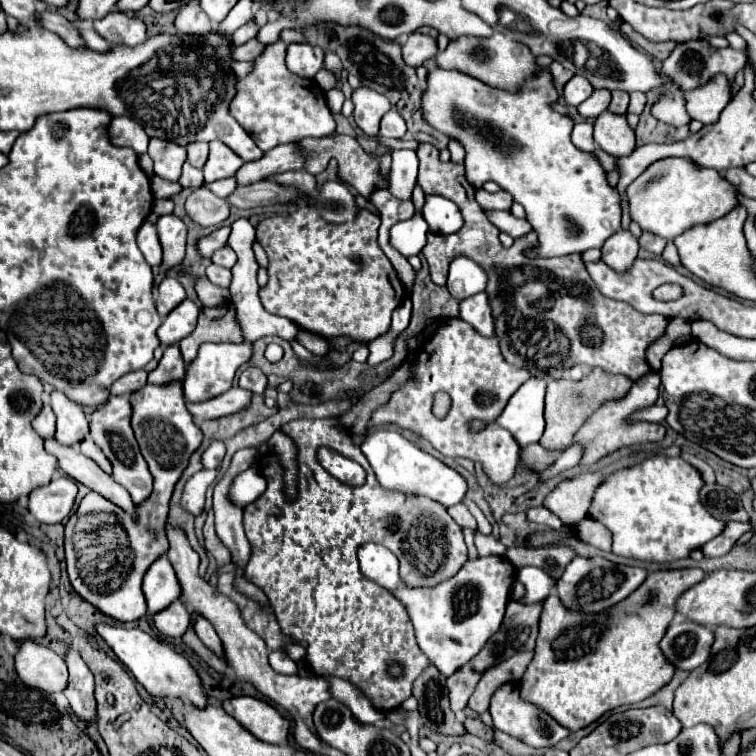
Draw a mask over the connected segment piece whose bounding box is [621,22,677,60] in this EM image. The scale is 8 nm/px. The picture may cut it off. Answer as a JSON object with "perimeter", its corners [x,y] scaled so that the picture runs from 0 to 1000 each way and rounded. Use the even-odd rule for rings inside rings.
{"perimeter":[[[824,29],[821,32],[821,42],[829,48],[829,50],[835,50],[840,58],[845,58],[856,71],[861,71],[866,79],[880,79],[888,69],[890,69],[890,63],[896,61],[896,56],[861,56],[861,53],[856,53],[853,48],[848,48],[845,42],[840,42],[829,29]]]}

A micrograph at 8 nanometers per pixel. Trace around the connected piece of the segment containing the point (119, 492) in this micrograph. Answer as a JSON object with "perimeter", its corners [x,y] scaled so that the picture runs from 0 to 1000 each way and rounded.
{"perimeter":[[[60,579],[60,595],[78,608],[78,619],[89,630],[112,640],[118,648],[131,651],[163,675],[173,680],[179,677],[179,667],[171,659],[171,651],[160,640],[155,640],[144,627],[139,627],[120,606],[107,601],[99,590],[83,590],[73,579]]]}

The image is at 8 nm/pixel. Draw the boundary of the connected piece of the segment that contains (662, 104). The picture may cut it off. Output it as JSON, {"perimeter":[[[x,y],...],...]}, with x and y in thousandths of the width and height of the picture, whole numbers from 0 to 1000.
{"perimeter":[[[877,124],[872,135],[864,138],[861,151],[888,167],[903,167],[914,161],[914,156],[906,151],[906,135],[901,135],[901,130],[885,130],[885,124]]]}

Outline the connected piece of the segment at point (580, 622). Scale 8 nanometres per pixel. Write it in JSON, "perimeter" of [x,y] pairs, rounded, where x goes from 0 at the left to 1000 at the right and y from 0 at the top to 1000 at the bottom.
{"perimeter":[[[927,751],[861,757],[837,786],[832,786],[827,794],[821,794],[811,804],[798,807],[792,812],[774,812],[774,810],[753,807],[745,802],[745,796],[739,794],[737,786],[726,786],[726,791],[721,794],[721,802],[718,802],[716,823],[713,823],[708,870],[689,897],[689,921],[694,926],[716,934],[721,942],[726,942],[737,955],[742,955],[755,968],[779,960],[795,944],[800,944],[816,934],[840,931],[840,929],[858,923],[872,910],[885,905],[893,892],[893,884],[877,868],[872,849],[880,841],[880,836],[893,815],[896,791],[906,780],[911,780],[917,772],[927,770],[930,762],[933,762],[933,757]]]}

